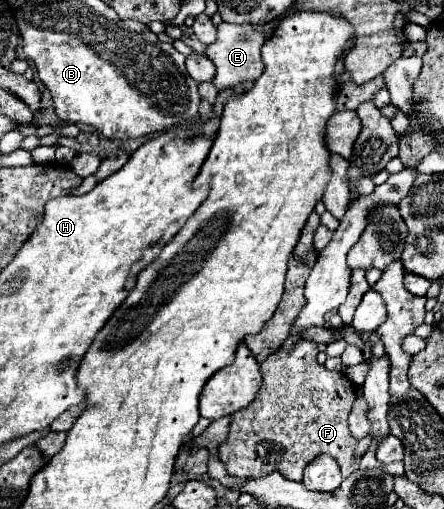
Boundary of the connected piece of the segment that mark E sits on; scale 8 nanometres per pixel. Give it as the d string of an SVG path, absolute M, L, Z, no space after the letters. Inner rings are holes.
M222 22L218 26L216 42L212 42L206 50L206 56L216 66L216 76L214 76L216 88L218 90L236 88L246 80L256 80L264 70L262 56L260 56L260 48L264 42L266 42L264 32L256 30L252 24L226 24L226 22Z

